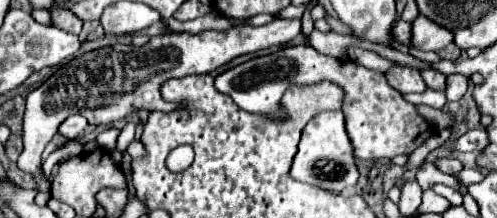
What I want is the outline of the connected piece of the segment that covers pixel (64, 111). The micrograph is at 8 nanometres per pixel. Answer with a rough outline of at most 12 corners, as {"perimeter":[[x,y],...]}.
{"perimeter":[[301,20],[115,44],[59,66],[29,92],[17,166],[71,114],[111,126],[169,112],[161,84],[287,44]]}

